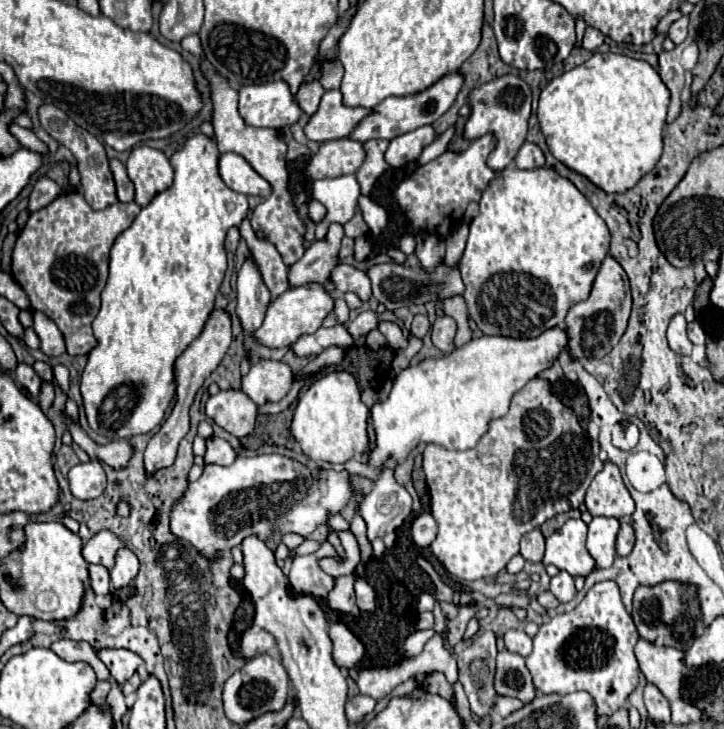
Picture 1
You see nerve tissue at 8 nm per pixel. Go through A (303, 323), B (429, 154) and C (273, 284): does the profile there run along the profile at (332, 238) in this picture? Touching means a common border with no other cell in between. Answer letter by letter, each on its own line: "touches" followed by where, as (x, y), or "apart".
A: touches (308, 283)
B: apart
C: touches (287, 276)

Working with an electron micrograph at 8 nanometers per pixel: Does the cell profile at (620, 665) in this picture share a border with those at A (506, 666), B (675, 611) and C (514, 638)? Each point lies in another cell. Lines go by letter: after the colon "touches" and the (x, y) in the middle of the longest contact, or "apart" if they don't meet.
A: touches (530, 674)
B: touches (635, 625)
C: touches (532, 648)

